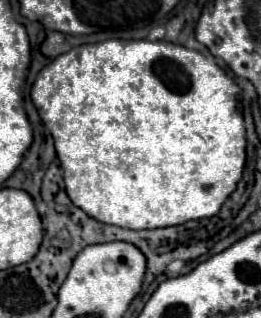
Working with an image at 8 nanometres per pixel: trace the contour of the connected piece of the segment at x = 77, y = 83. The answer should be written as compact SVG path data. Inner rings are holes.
M105 40L93 44L83 44L77 46L65 54L57 56L49 66L45 66L31 88L31 98L35 98L35 106L39 110L39 116L43 124L49 128L53 140L55 140L55 150L60 167L63 168L63 178L65 178L65 190L71 198L71 202L85 210L91 218L103 224L113 224L129 230L147 230L147 228L167 228L167 226L177 226L185 224L189 220L199 220L199 218L211 218L221 210L225 198L237 188L237 182L241 180L243 168L245 168L245 122L243 114L237 108L237 92L239 86L233 82L221 66L215 62L207 60L203 54L197 50L189 50L181 44L165 42L165 40Z

